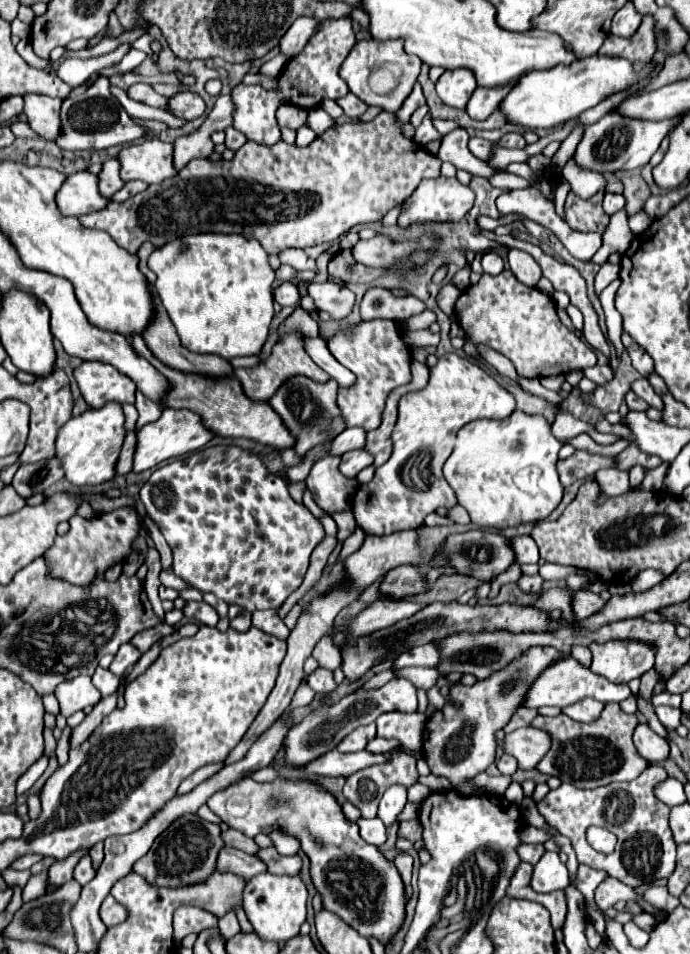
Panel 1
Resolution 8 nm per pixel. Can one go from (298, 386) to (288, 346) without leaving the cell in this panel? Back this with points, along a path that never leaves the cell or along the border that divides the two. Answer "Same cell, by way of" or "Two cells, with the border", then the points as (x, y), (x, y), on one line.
Two cells, with the border (269, 404), (270, 400), (274, 397), (275, 391), (291, 377), (305, 376), (319, 383), (324, 383), (331, 379)

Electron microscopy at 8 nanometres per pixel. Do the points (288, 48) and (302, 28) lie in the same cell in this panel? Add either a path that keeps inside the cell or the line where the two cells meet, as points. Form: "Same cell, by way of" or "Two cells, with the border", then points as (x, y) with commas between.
Same cell, by way of (291, 36)

